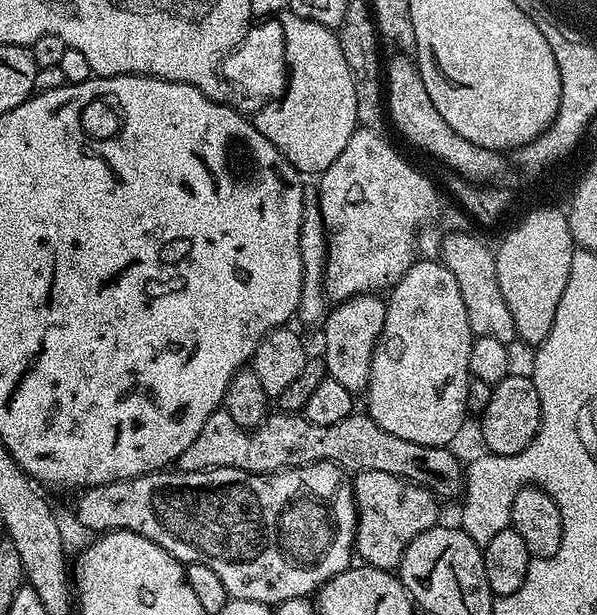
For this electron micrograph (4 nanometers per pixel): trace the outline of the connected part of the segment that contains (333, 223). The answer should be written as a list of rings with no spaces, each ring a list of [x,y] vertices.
[[[357,128],[336,162],[320,175],[319,196],[315,200],[328,234],[323,291],[331,302],[348,300],[362,292],[375,294],[394,287],[417,258],[415,244],[420,226],[429,221],[439,208],[434,184],[379,134],[374,129]]]

